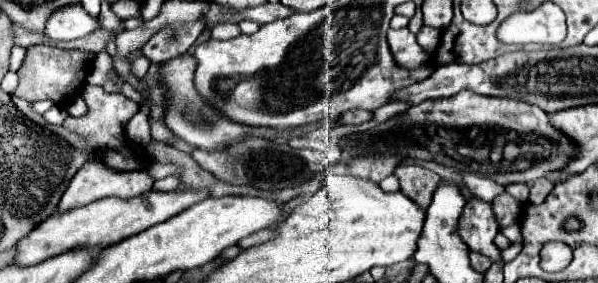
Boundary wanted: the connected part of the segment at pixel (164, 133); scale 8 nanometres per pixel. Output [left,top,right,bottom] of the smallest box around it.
[149,118,175,146]

